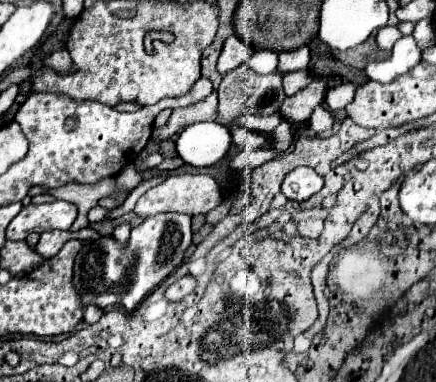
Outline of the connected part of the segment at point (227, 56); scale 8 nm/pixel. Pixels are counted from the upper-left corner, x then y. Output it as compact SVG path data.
M229 36L221 50L221 56L217 62L217 72L223 76L223 74L239 68L241 64L245 64L251 58L251 54L253 54L253 50L239 36Z

